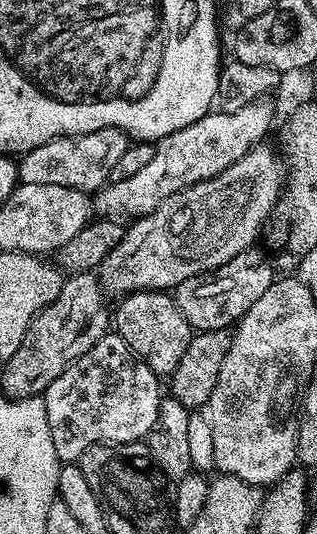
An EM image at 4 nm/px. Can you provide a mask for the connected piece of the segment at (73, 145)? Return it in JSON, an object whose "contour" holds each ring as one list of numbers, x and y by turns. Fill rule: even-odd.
{"contour":[[101,129,81,133,75,137,57,137,32,151,21,154,16,161,16,177,24,185,44,183,93,195,110,181,112,167,116,159,124,155,127,144,126,134,121,133,119,129]]}

